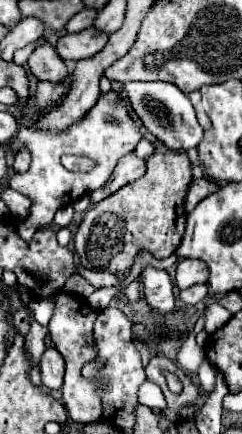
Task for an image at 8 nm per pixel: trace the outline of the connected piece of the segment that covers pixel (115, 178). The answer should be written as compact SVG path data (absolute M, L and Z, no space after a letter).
M133 153L121 157L110 179L105 183L105 185L89 193L92 203L96 204L107 198L125 184L133 181L133 179L139 179L139 177L145 173L145 169L147 169L145 161L139 159L139 157L135 157Z

